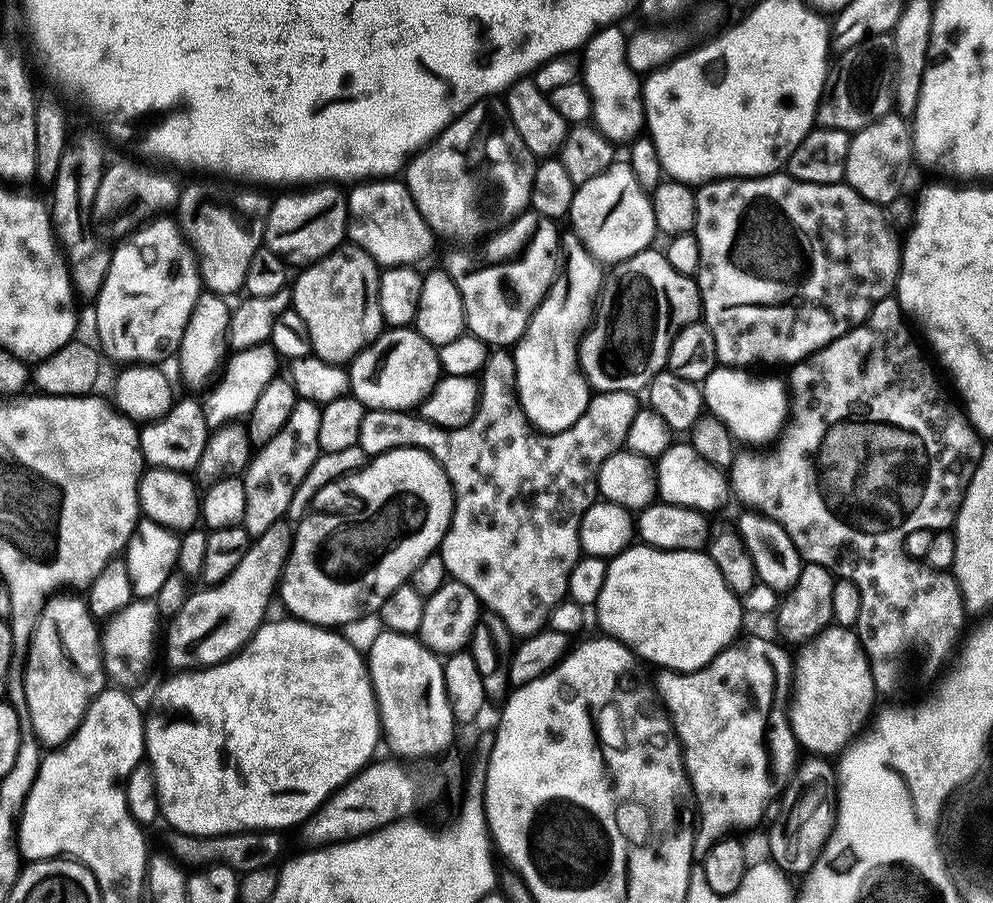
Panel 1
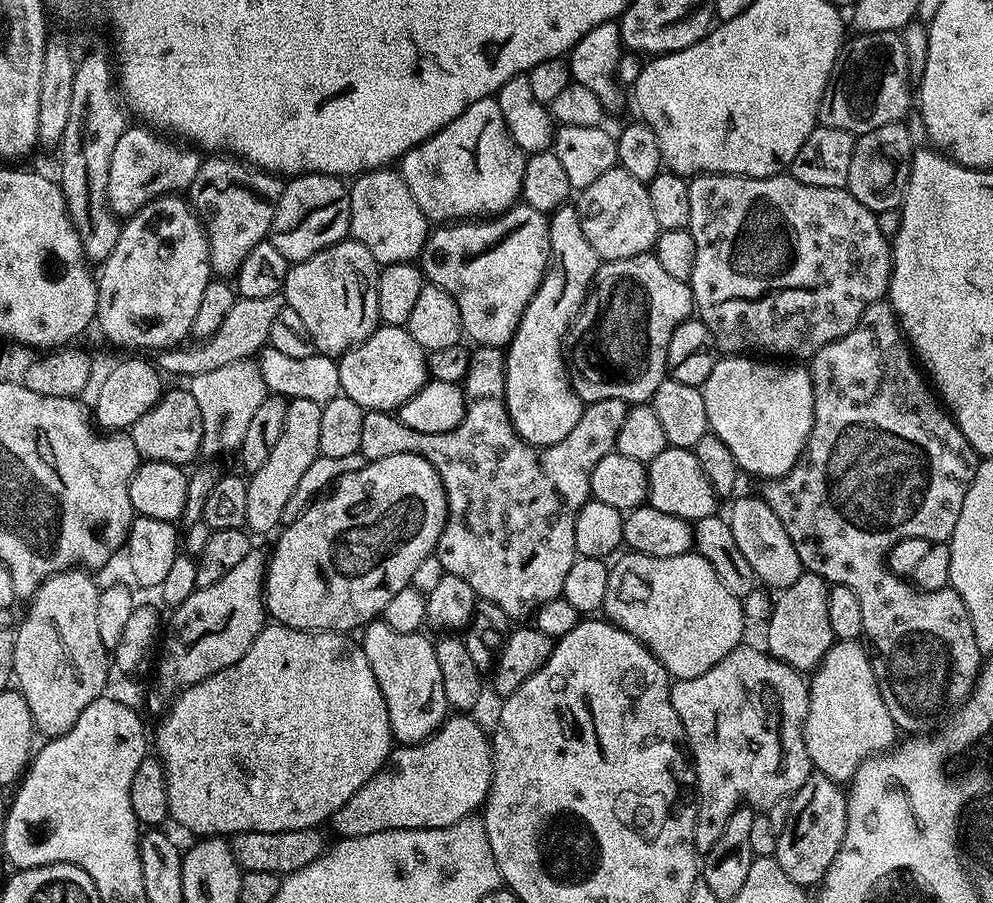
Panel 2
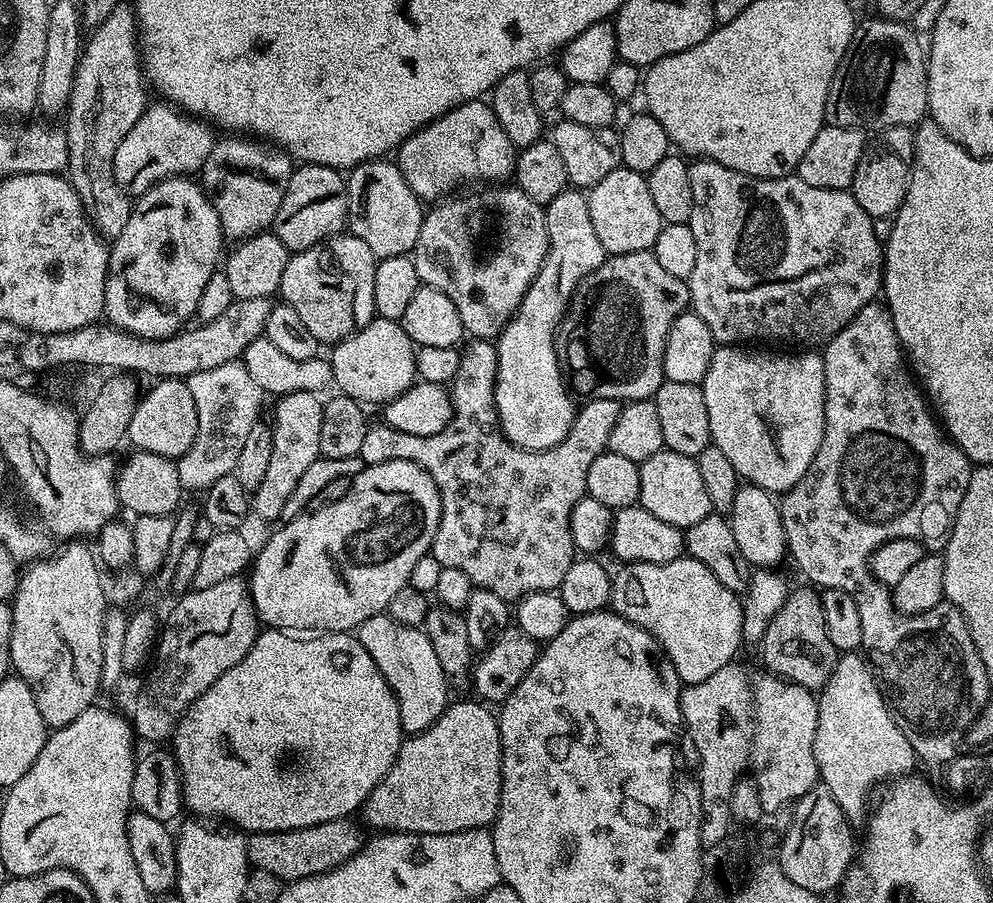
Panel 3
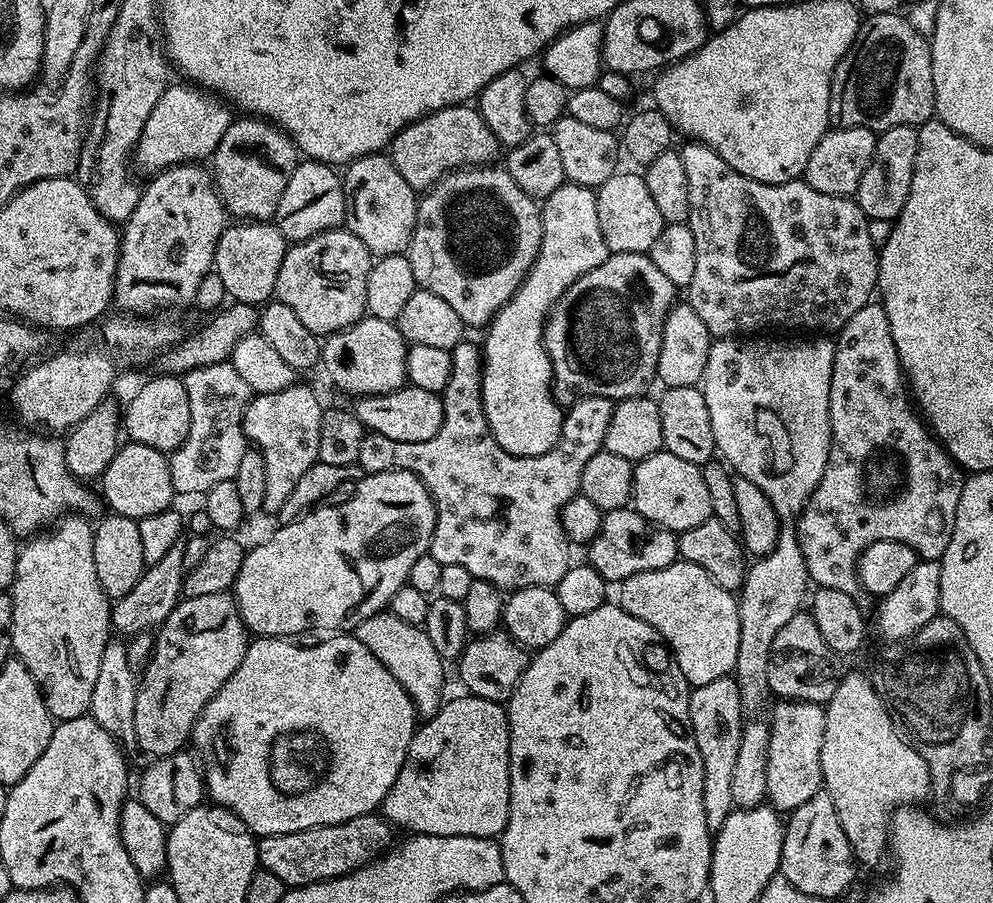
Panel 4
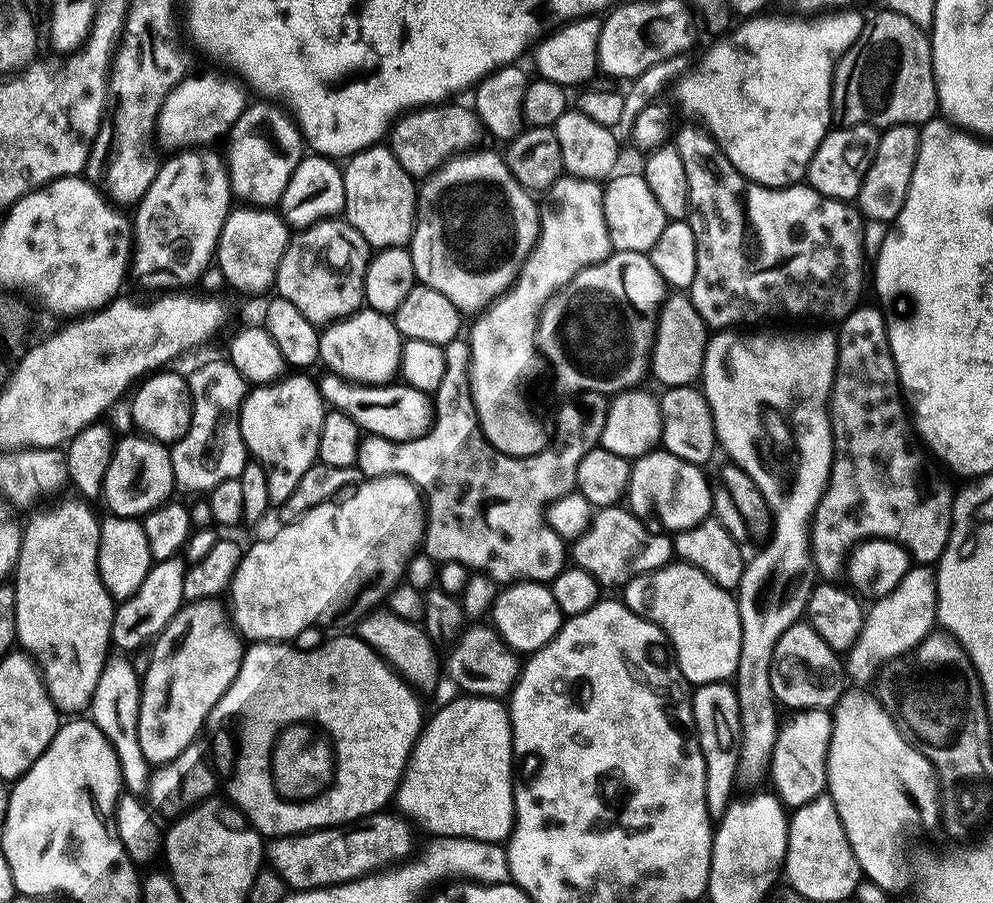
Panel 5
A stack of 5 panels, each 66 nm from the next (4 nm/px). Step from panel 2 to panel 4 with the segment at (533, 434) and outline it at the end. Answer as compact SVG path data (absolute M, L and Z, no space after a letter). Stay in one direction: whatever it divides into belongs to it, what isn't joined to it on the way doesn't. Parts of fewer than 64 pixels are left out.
M565 182L543 201L540 208L542 222L542 242L536 255L536 261L525 274L520 289L509 298L496 317L487 325L483 333L482 343L482 371L480 373L480 400L484 403L484 417L492 437L506 450L515 456L537 456L546 454L560 441L560 431L564 428L565 409L556 405L552 397L554 389L552 363L548 352L544 349L544 324L548 321L548 314L562 294L582 274L602 266L610 253L606 242L602 238L602 226L598 226L598 206L596 194L591 188L584 188L581 184Z

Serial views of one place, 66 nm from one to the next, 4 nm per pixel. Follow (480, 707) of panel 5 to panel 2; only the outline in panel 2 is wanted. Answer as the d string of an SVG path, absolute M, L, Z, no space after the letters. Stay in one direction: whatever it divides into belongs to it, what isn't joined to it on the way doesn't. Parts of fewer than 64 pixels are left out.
M452 714L445 719L440 725L435 736L411 746L400 746L395 749L394 760L396 756L397 768L389 767L387 770L381 770L376 775L371 776L360 789L353 792L351 798L341 806L339 810L332 813L331 823L336 823L338 836L347 838L350 836L365 836L366 834L378 834L386 830L394 830L395 828L448 828L452 824L456 824L460 820L469 819L471 812L476 806L483 805L488 799L488 791L492 788L492 741L489 733L484 733L484 728L475 720L475 715L472 714Z

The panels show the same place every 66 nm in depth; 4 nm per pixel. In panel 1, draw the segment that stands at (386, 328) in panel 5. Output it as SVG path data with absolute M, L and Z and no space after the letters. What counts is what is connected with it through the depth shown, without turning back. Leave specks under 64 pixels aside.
M412 326L388 328L381 332L373 344L350 361L348 368L351 395L358 397L368 410L381 408L402 412L415 409L432 393L441 375L437 345L422 338L422 334Z

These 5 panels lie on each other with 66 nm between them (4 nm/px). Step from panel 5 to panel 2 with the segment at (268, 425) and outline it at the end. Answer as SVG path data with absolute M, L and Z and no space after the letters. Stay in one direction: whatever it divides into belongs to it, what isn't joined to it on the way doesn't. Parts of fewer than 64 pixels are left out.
M310 398L288 400L286 422L282 426L282 434L278 434L278 442L274 442L270 456L266 458L266 462L262 462L259 470L247 477L246 525L253 533L268 532L276 523L279 525L283 521L286 502L290 502L290 494L294 494L302 474L306 474L310 467L310 462L314 462L320 455L318 433L321 423L321 404L310 402Z

